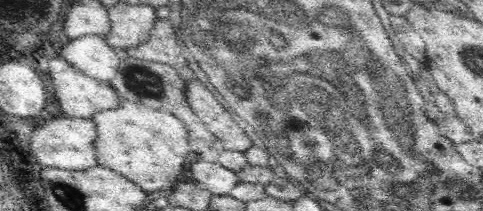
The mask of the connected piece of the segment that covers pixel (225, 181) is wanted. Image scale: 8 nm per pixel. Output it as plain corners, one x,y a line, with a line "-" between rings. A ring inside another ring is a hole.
198,161
192,164
194,179
212,194
229,194
240,183
238,175
218,163

